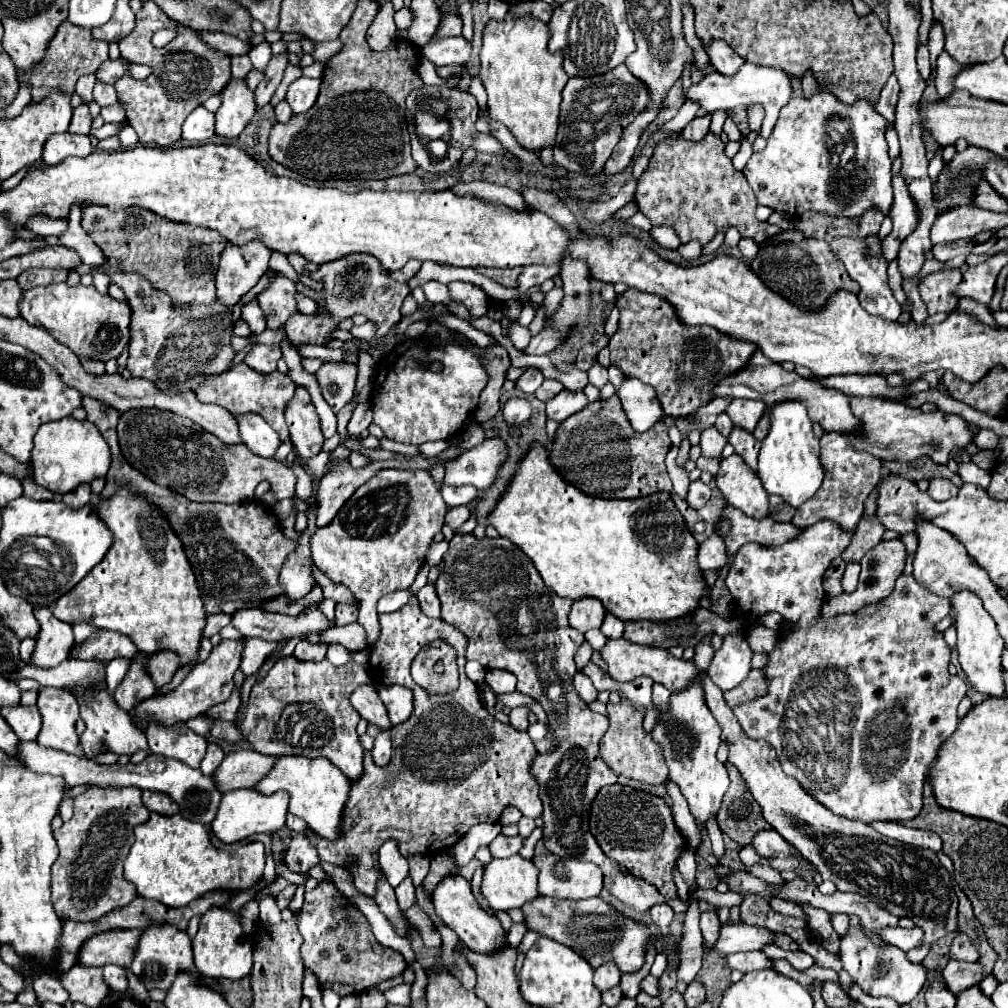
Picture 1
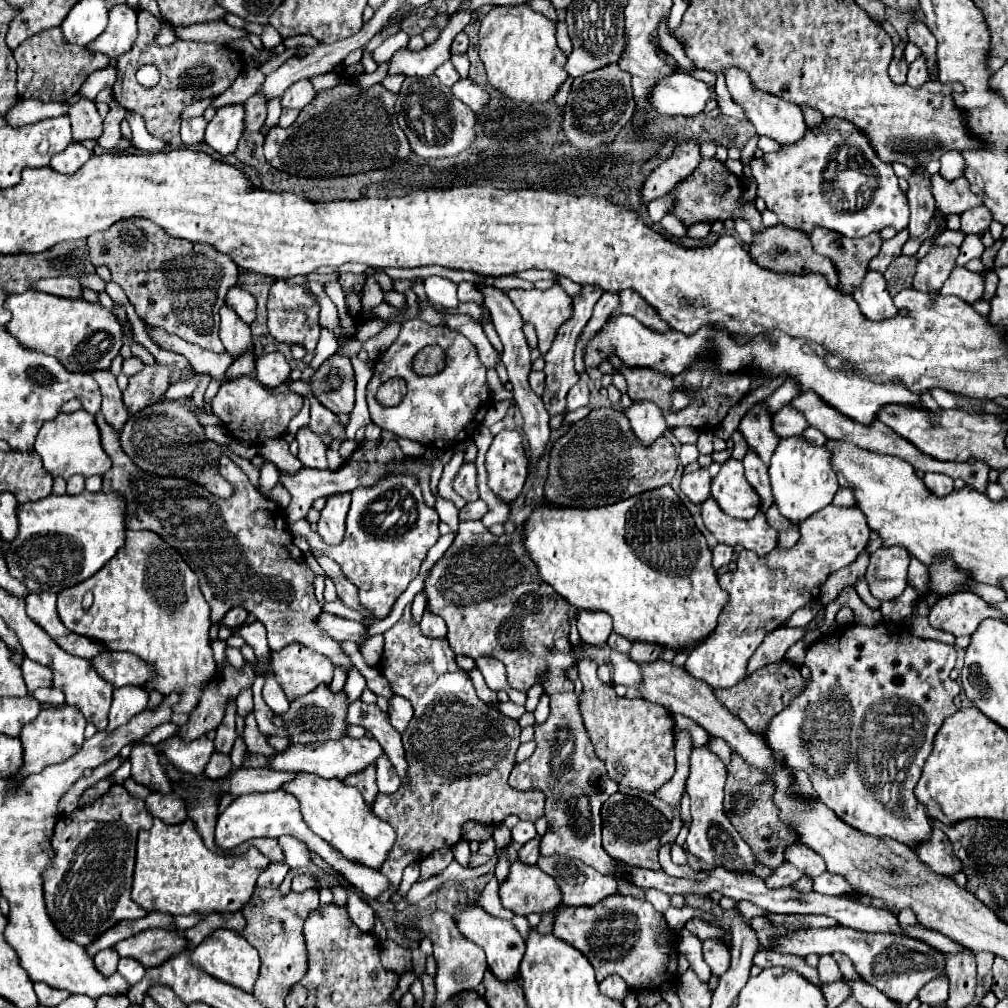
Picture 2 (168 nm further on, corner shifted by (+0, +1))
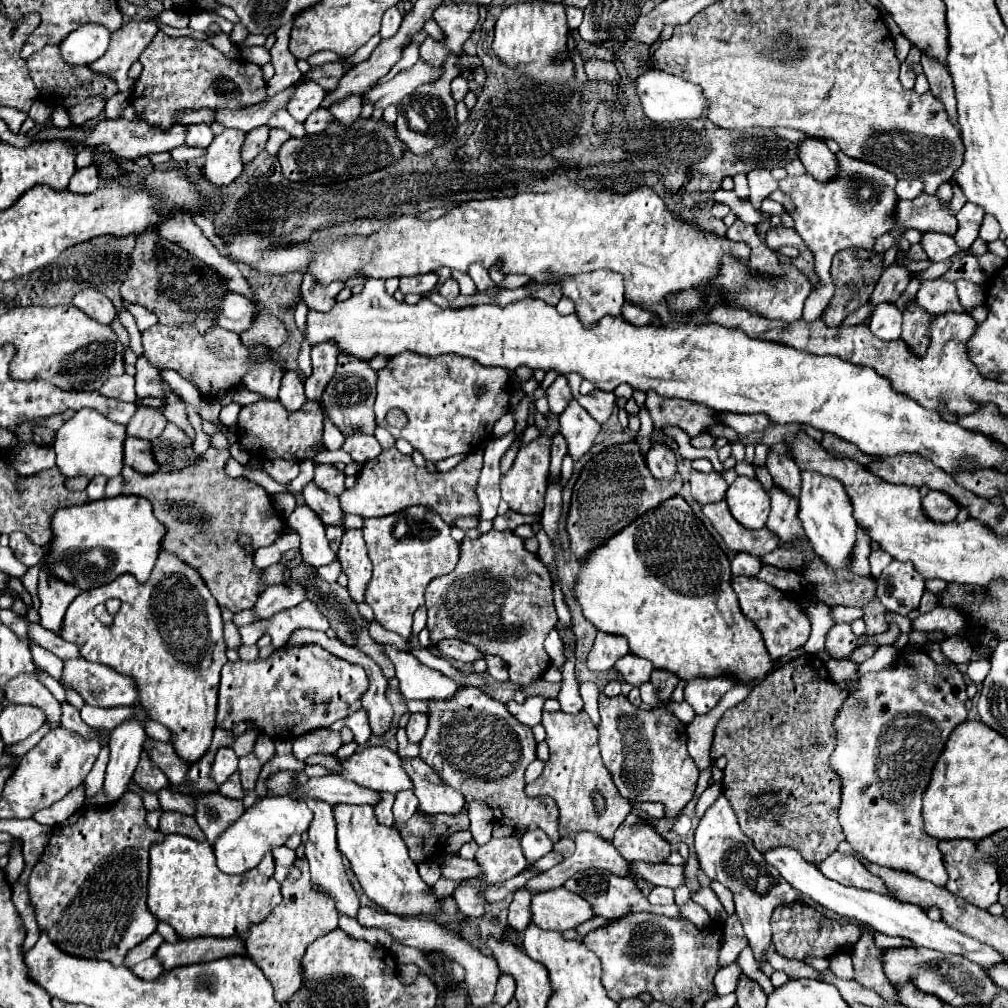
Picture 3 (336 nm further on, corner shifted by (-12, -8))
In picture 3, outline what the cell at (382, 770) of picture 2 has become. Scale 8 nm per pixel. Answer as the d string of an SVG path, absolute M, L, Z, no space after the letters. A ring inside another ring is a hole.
M411 790L395 794L395 804L393 804L393 814L395 814L395 824L397 828L417 812L417 796Z

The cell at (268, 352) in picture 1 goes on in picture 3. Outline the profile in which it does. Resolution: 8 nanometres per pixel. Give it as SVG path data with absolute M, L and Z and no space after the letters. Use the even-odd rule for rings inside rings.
M289 370L283 380L281 380L281 390L279 390L279 402L289 410L297 412L301 406L307 402L305 392L303 392L303 380L299 378L297 372Z

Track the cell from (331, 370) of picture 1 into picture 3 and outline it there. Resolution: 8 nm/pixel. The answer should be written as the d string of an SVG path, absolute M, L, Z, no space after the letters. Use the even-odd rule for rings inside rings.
M339 356L337 372L327 384L323 392L323 406L327 408L327 414L331 422L343 432L343 434L373 434L377 424L375 424L375 414L373 414L373 402L375 402L375 384L377 384L377 372L371 370L367 362L359 362L349 356Z

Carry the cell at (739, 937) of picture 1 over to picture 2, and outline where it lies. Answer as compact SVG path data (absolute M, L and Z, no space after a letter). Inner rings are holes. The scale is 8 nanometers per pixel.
M837 925L837 927L827 927L827 929L797 929L797 931L787 933L787 937L779 937L779 941L775 941L775 953L791 953L791 955L805 957L809 954L819 956L830 954L833 951L845 953L865 983L877 987L889 999L899 1001L903 1005L915 999L919 989L923 989L923 985L927 985L937 975L945 973L943 953L911 937L865 933L865 931Z

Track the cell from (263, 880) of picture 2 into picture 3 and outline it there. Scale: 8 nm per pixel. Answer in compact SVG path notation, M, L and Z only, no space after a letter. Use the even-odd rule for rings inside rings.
M281 846L281 848L275 848L271 854L275 858L275 880L283 882L289 874L289 868L295 862L295 852L289 850L287 846Z

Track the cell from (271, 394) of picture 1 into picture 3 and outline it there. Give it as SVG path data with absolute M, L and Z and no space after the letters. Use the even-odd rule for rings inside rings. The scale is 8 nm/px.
M259 400L257 404L245 406L239 412L237 422L239 444L257 460L311 460L315 458L319 446L323 444L323 412L319 402L307 402L299 412L287 412L277 400Z

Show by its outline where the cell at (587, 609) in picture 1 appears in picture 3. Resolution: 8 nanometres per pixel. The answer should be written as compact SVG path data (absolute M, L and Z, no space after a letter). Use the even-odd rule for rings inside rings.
M599 632L595 638L595 644L593 644L593 650L589 652L587 666L591 670L611 670L615 666L615 662L619 658L623 658L623 654L629 654L627 640L613 636L613 634Z

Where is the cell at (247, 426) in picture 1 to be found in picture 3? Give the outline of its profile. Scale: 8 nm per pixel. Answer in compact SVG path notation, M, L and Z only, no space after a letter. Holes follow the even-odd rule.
M309 482L307 488L303 490L303 498L307 502L307 506L311 506L319 518L323 520L325 526L343 526L343 510L339 506L339 500L327 492L323 492L321 488L315 486L315 482Z

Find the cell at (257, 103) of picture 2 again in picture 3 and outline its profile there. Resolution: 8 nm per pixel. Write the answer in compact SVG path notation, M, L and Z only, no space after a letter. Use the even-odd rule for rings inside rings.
M259 126L259 128L255 128L255 130L251 130L247 134L245 144L243 144L243 150L241 150L243 166L247 166L265 148L267 138L269 138L269 128L267 126Z

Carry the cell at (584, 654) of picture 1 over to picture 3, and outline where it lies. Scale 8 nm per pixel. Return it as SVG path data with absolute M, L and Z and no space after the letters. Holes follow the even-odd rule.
M601 694L599 712L601 756L619 794L627 800L661 802L665 806L665 818L677 818L693 798L699 778L699 768L687 754L685 724L663 708L643 710L641 714L641 708L633 706L621 694L613 698Z

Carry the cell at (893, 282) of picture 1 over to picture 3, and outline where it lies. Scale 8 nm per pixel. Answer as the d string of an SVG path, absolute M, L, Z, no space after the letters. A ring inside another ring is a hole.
M967 202L967 204L959 210L959 214L957 214L959 228L957 228L957 232L955 232L953 238L955 238L955 242L957 242L963 250L969 250L971 244L975 242L975 238L979 236L979 226L981 226L981 222L983 222L983 216L985 216L985 212L983 212L979 206L971 204L971 202Z

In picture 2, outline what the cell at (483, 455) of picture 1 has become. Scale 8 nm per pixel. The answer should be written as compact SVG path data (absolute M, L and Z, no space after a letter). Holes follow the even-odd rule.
M503 429L495 435L487 451L487 485L503 501L513 501L527 477L527 457L519 431Z

